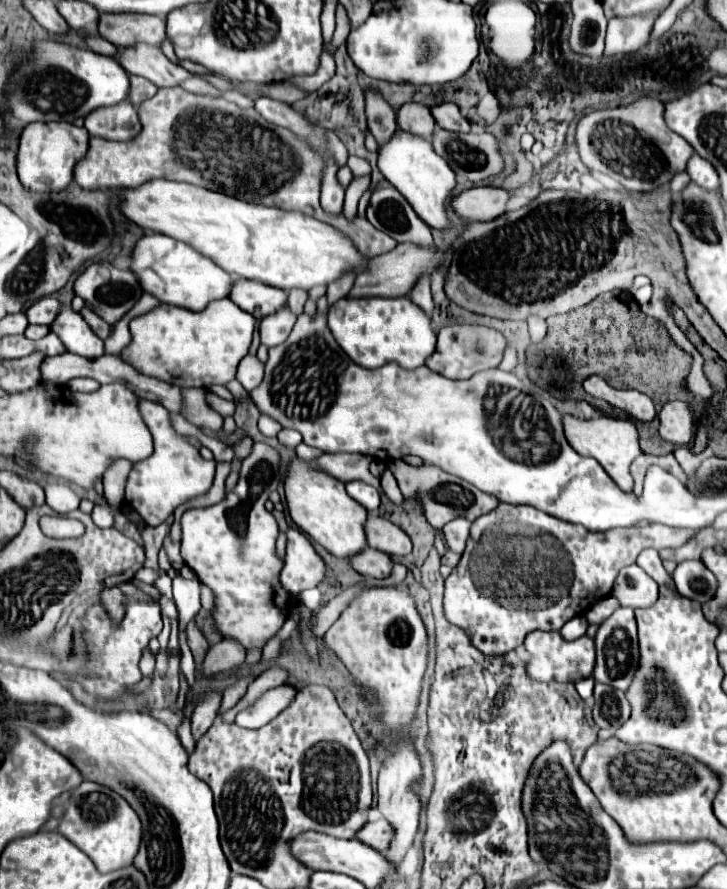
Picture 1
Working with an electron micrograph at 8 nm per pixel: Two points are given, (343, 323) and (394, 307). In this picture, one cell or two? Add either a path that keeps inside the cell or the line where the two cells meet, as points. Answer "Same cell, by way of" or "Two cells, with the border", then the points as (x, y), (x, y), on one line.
Same cell, by way of (348, 324), (372, 310)

